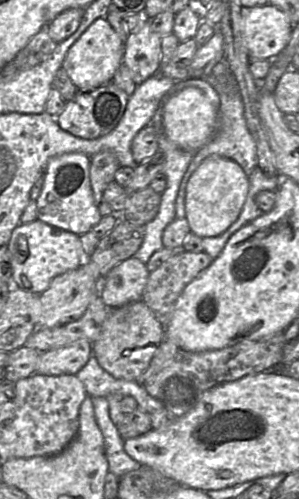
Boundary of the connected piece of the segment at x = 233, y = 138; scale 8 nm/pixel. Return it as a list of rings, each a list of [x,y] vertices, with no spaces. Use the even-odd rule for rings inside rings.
[[[212,76],[210,77],[194,77],[194,78],[188,78],[181,81],[176,81],[172,88],[165,94],[165,96],[161,99],[158,108],[153,115],[150,124],[154,127],[156,132],[157,141],[159,141],[159,132],[162,129],[163,125],[163,112],[166,102],[168,101],[169,97],[168,94],[171,92],[172,89],[176,87],[176,85],[179,82],[185,82],[187,80],[192,79],[204,79],[207,78],[210,82],[211,88],[214,90],[214,92],[219,96],[220,98],[220,106],[219,106],[219,123],[218,128],[213,136],[213,138],[202,148],[200,148],[193,156],[188,169],[186,173],[184,174],[178,195],[176,198],[176,206],[175,206],[175,216],[176,218],[182,219],[186,218],[185,214],[185,196],[186,196],[186,186],[188,184],[188,181],[192,175],[192,173],[199,167],[199,165],[202,163],[202,161],[211,156],[211,155],[217,155],[220,157],[228,158],[233,161],[235,161],[244,171],[244,173],[249,176],[253,170],[258,166],[258,158],[257,158],[257,150],[256,150],[256,144],[255,141],[249,132],[246,124],[246,120],[244,117],[244,106],[241,105],[239,102],[239,99],[234,99],[231,97],[231,95],[227,95],[225,93],[234,93],[234,89],[229,89],[223,85],[220,85],[217,83]]]

